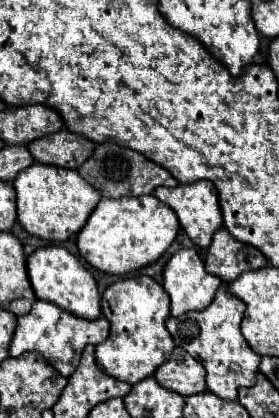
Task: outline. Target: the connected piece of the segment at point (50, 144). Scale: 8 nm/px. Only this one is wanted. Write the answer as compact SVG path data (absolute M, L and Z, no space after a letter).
M60 129L58 133L28 143L28 151L36 163L78 169L92 155L94 143L68 129Z

